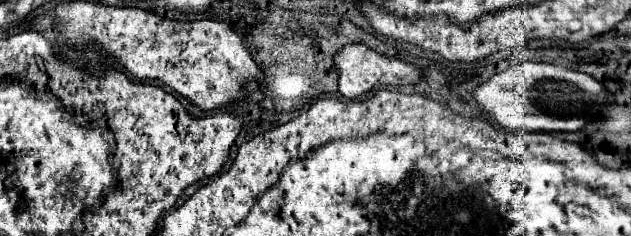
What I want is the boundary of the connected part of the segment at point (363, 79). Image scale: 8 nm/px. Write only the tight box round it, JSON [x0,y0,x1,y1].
[334,43,420,99]

